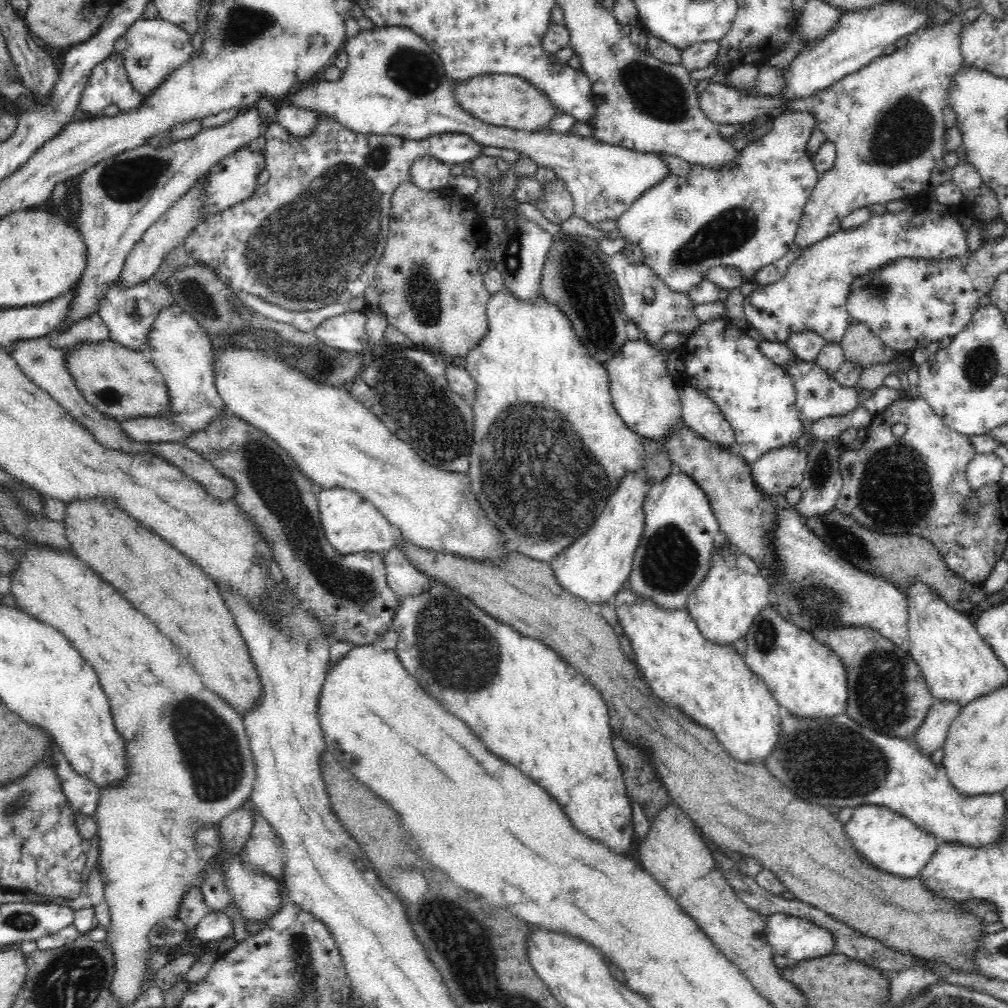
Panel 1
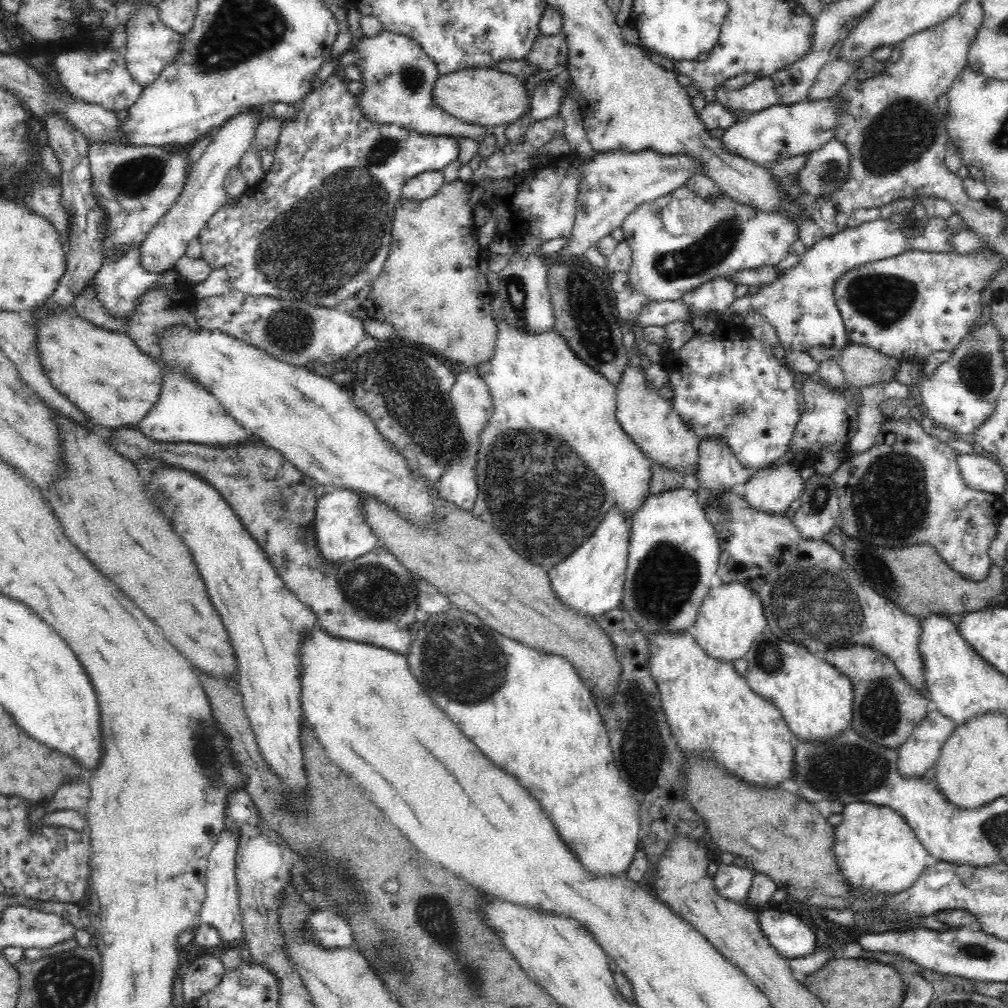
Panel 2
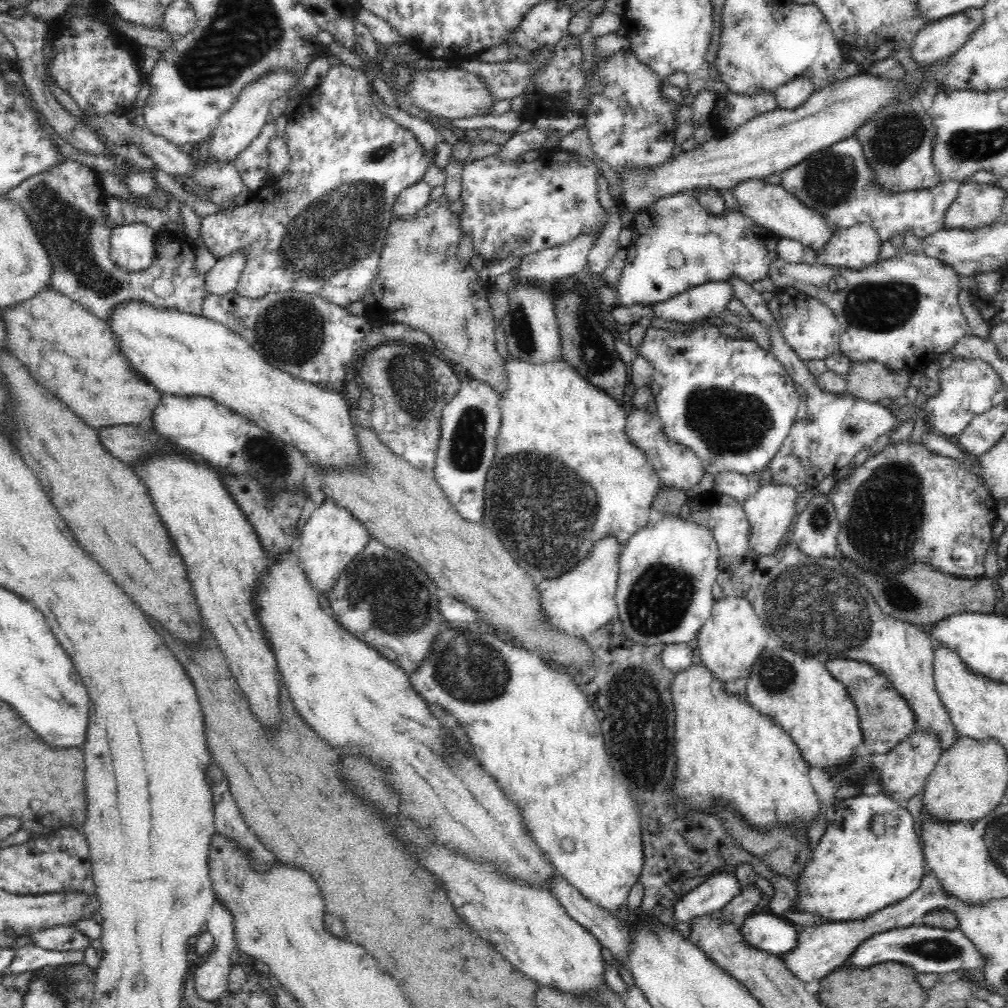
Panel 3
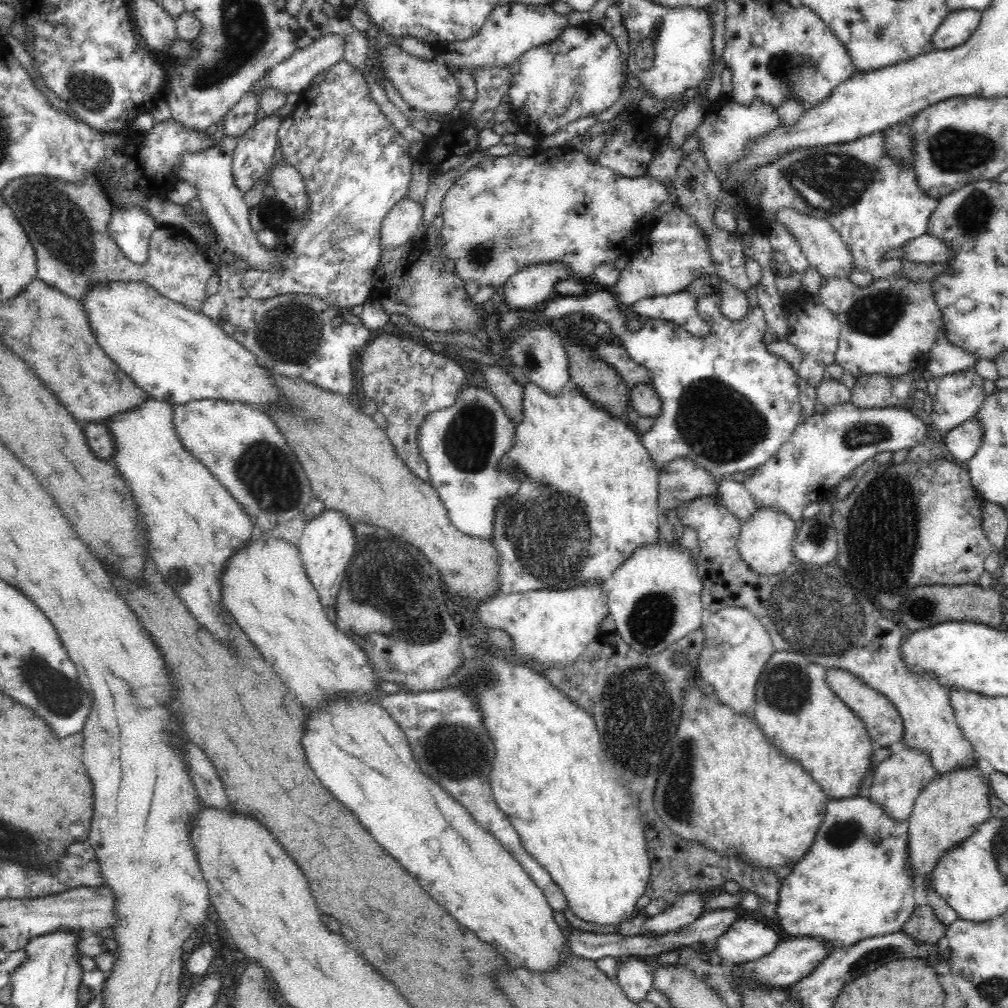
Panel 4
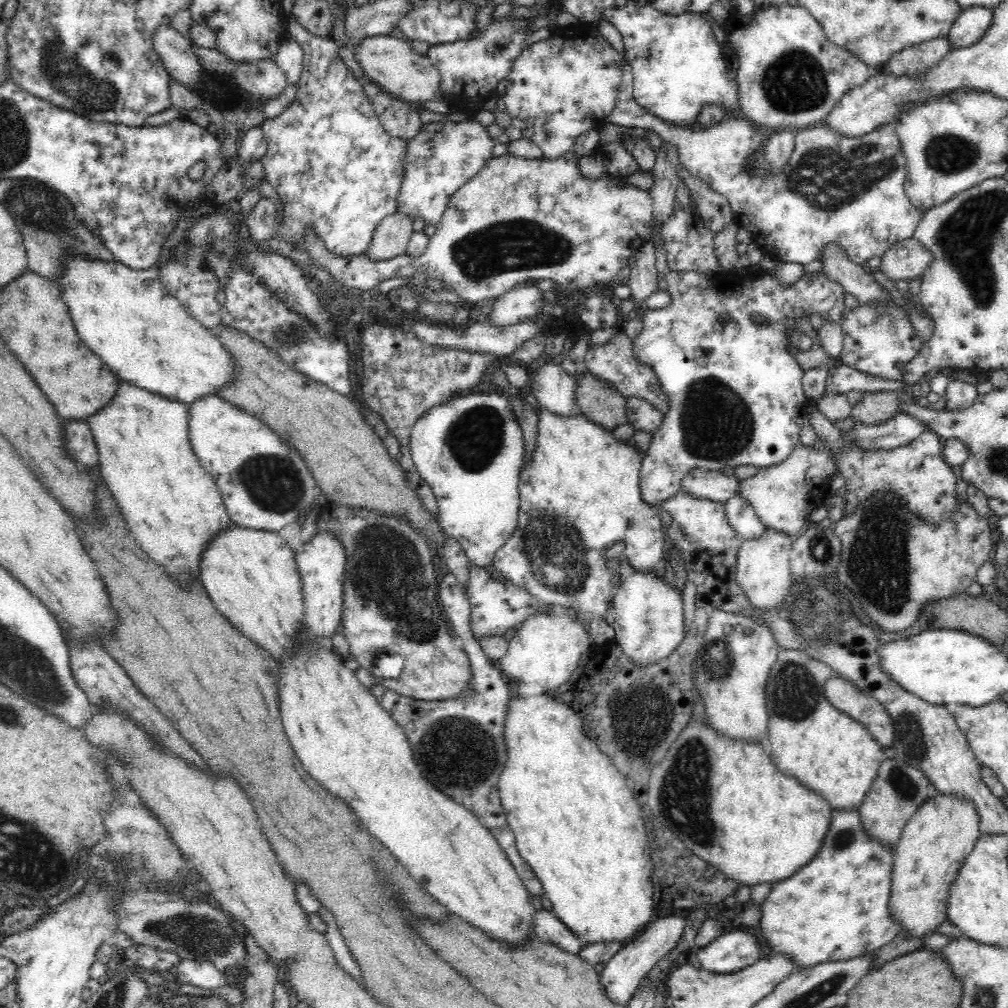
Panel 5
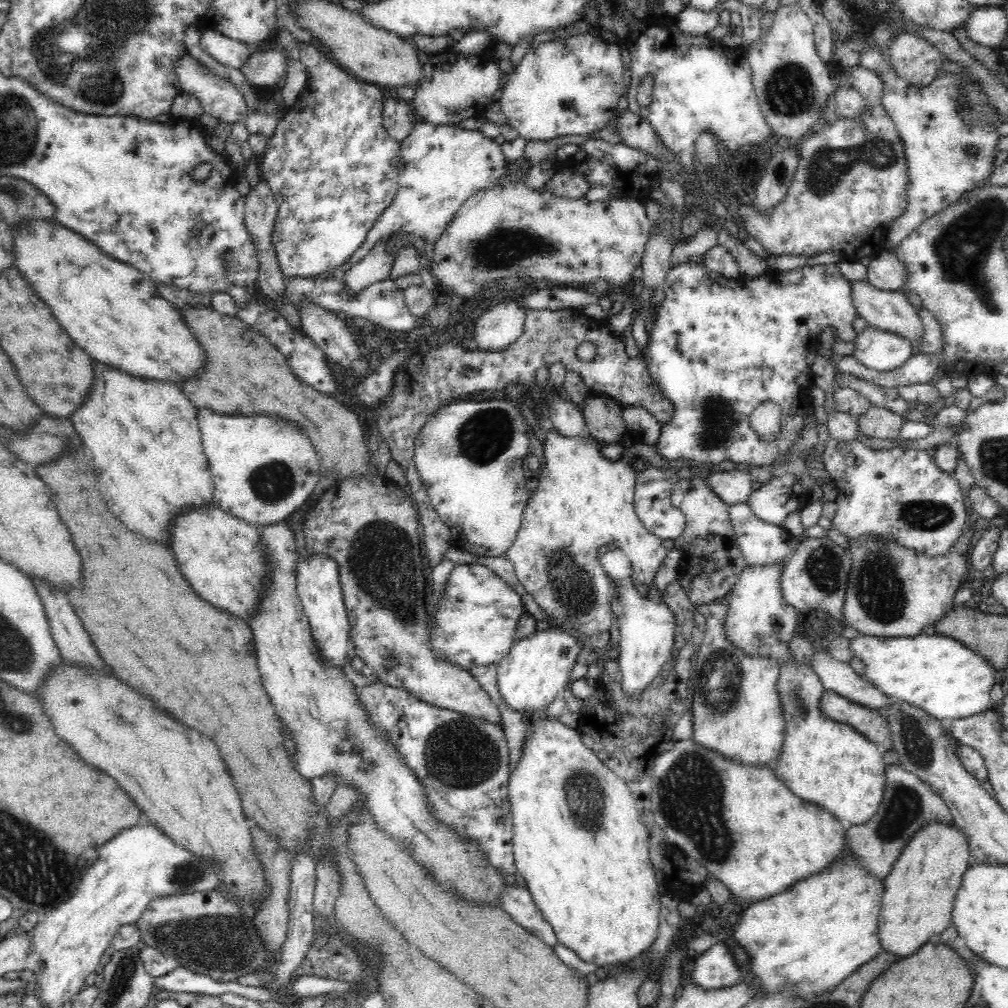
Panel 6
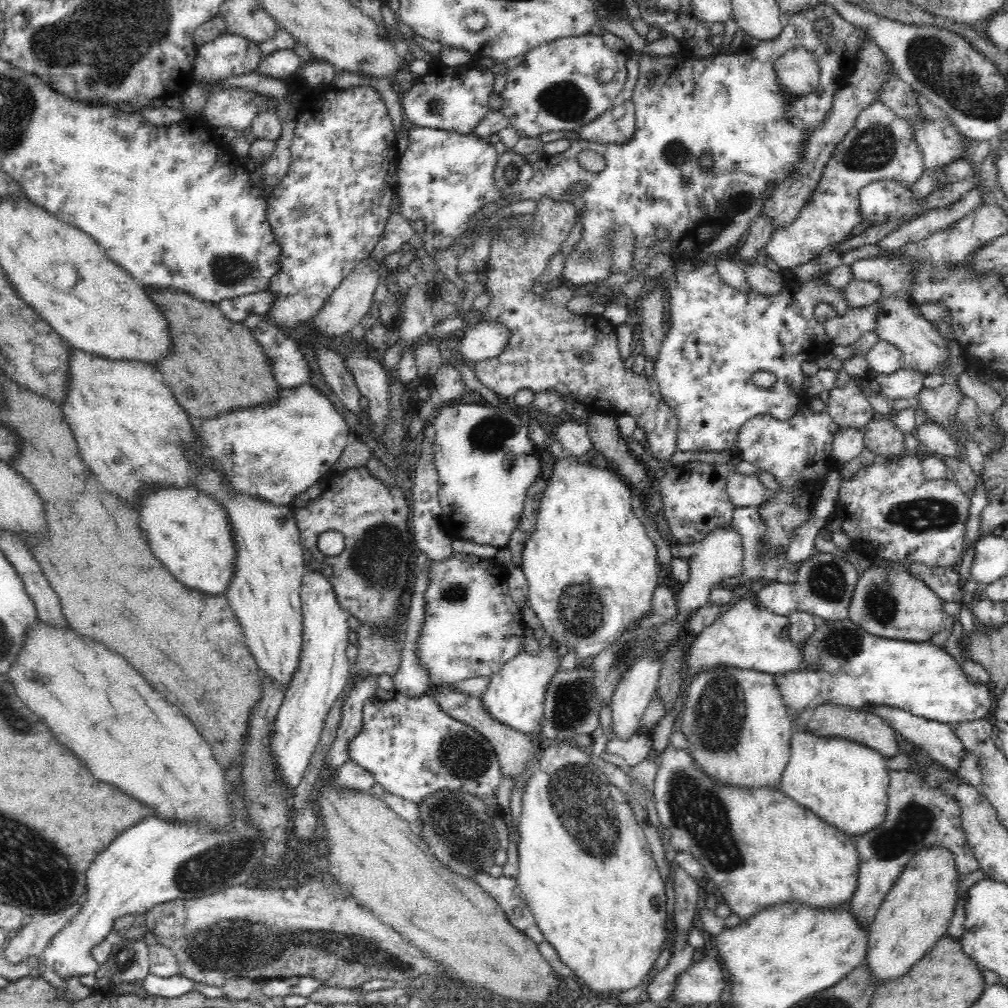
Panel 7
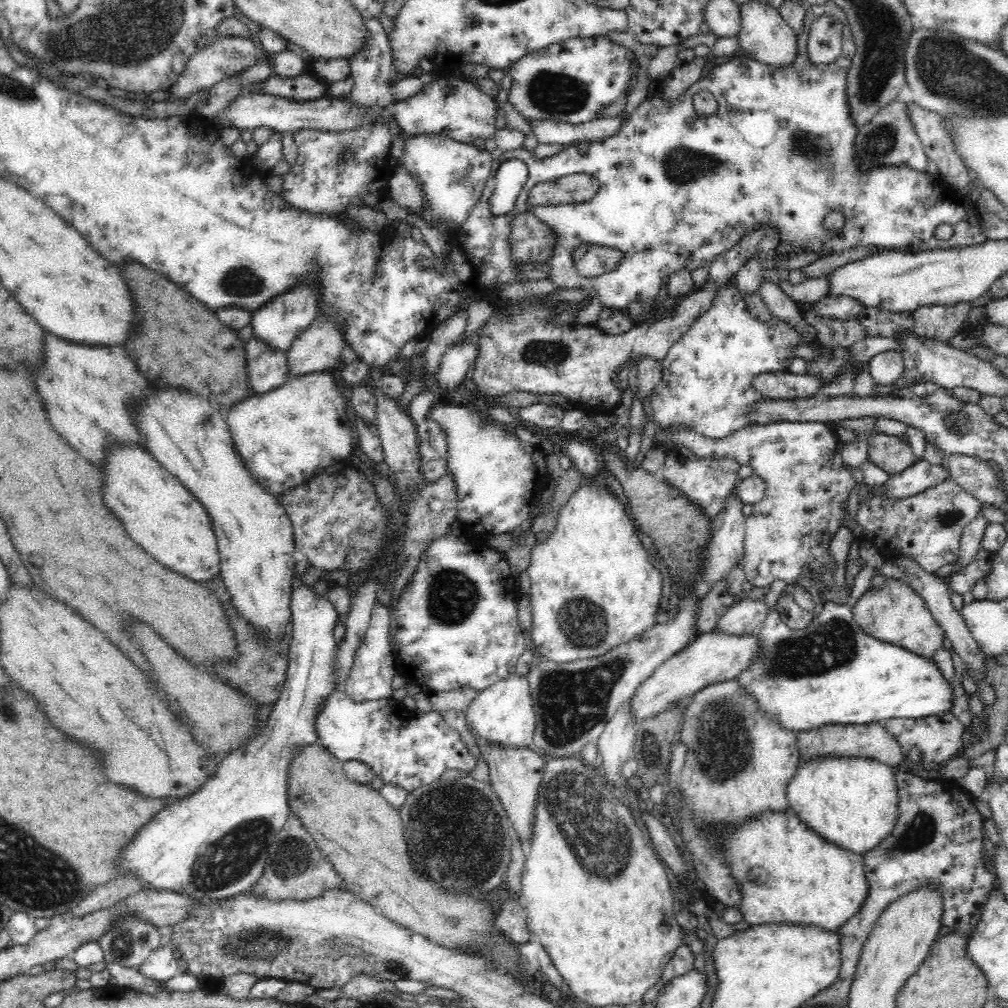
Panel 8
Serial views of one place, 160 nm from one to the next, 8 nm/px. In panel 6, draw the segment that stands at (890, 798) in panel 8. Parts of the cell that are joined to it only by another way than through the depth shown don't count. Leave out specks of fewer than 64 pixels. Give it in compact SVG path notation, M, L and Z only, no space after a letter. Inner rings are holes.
M798 629L790 641L793 661L782 663L777 689L781 698L786 732L783 749L772 768L775 775L802 800L817 804L850 826L869 821L880 808L886 786L883 750L850 725L828 719L820 711L822 682L808 662L814 654L813 638Z

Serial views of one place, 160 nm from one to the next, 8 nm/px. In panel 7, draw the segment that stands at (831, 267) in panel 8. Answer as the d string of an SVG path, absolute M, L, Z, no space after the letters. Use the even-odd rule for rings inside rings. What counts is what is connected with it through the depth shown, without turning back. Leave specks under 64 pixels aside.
M974 188L964 193L960 200L943 208L936 208L913 221L897 227L874 245L880 251L892 252L910 243L918 242L940 228L950 226L954 220L960 220L972 212L981 202L982 192Z

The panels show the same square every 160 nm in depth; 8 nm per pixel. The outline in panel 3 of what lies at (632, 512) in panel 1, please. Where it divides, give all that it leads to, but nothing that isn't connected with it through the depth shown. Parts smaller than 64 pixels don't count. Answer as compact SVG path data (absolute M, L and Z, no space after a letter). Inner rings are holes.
M606 536L594 545L590 556L574 570L561 574L558 578L535 583L536 590L540 593L540 611L553 630L584 641L590 634L611 622L610 619L617 613L615 590L621 552L616 540L614 536Z

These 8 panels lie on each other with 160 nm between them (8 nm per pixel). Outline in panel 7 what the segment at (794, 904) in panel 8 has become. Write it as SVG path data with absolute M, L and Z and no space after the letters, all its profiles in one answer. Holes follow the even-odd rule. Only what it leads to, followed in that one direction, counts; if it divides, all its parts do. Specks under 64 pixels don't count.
M669 744L663 752L658 755L658 770L655 776L655 808L659 814L659 819L670 833L670 844L665 849L665 860L673 862L675 860L676 850L688 851L698 862L704 867L708 876L716 883L716 886L722 892L724 901L731 908L731 912L738 914L740 918L747 919L753 917L758 911L764 910L772 905L780 903L800 903L808 905L816 909L837 909L838 907L848 906L852 900L855 890L857 889L857 880L859 877L859 854L856 850L854 839L848 838L844 833L834 829L824 820L814 815L810 809L800 806L796 801L784 795L780 791L772 789L740 789L740 787L720 786L716 782L712 782L712 778L708 778L706 774L702 774L702 770L692 761L692 757L686 753L685 749L677 750Z

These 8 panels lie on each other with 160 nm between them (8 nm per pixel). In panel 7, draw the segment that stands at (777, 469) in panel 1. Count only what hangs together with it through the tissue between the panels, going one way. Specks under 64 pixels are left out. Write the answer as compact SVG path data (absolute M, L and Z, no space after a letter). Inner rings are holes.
M750 597L744 598L737 604L726 607L710 627L689 642L685 651L687 659L684 660L684 680L718 667L736 667L771 675L804 670L802 655L790 639L788 628L787 616L760 609L750 601ZM875 706L870 707L869 710L884 719L885 722L890 725L890 728L893 728L899 735L903 743L906 742L908 745L918 746L918 748L926 751L931 759L946 766L946 769L956 769L958 768L958 764L962 762L962 756L964 756L964 745L957 737L957 734L952 732L950 724L920 718L919 716L914 716L914 714L908 711L900 710L898 708Z

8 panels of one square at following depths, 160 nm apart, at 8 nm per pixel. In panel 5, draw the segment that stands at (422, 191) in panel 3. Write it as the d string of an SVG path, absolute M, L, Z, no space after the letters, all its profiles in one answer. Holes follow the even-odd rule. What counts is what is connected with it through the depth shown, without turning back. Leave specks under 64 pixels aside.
M394 213L384 217L376 227L372 240L364 254L370 261L383 261L406 253L412 232L412 221L408 216Z

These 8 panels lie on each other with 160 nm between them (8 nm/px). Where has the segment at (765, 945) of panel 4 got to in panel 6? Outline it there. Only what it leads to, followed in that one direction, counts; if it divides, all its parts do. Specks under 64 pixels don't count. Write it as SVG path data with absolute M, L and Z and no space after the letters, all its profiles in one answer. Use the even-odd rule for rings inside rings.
M722 942L695 956L692 982L705 990L724 990L741 982L742 972Z

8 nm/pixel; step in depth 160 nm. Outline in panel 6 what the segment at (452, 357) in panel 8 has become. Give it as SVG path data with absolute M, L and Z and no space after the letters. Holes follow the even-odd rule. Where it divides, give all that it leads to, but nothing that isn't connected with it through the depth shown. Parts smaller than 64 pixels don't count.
M514 301L498 303L474 321L472 340L477 352L502 352L522 336L524 310Z

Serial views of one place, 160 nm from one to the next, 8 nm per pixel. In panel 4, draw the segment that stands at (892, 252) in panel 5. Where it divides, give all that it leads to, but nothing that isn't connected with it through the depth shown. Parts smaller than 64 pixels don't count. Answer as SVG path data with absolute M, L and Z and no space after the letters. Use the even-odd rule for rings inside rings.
M928 233L908 240L900 247L902 249L900 260L906 259L918 264L944 263L952 258L950 247L942 240L928 235Z

